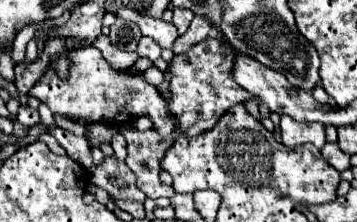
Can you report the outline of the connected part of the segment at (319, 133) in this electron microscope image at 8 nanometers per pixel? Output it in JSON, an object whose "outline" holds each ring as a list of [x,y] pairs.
{"outline":[[[286,115],[280,117],[280,139],[290,149],[306,145],[306,143],[320,149],[326,143],[322,125],[318,125],[318,123],[314,123],[314,125],[296,123],[292,117],[286,117]]]}

